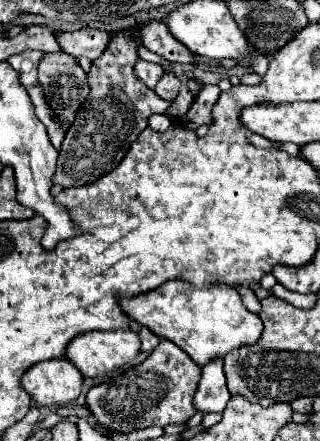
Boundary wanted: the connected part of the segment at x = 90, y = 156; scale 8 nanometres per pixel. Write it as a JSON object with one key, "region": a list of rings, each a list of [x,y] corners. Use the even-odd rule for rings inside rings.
{"region":[[[125,28],[111,34],[105,52],[93,60],[89,76],[89,100],[79,108],[73,120],[57,160],[57,172],[53,176],[55,184],[63,188],[87,186],[109,170],[117,168],[125,158],[129,146],[145,130],[151,114],[165,114],[169,102],[161,100],[153,90],[145,88],[135,74],[135,62],[139,60],[137,48],[141,46],[139,28]]]}

